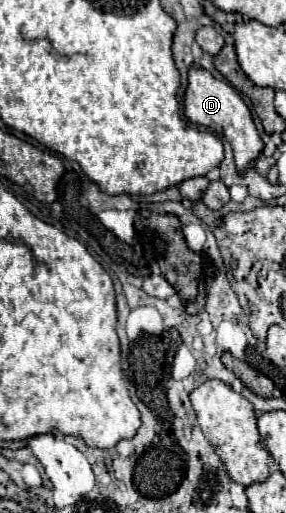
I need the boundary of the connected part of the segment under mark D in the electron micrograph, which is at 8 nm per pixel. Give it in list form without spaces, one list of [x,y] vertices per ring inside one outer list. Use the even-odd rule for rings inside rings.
[[[198,66],[190,68],[188,88],[186,88],[186,96],[184,96],[184,114],[192,124],[208,126],[230,142],[230,146],[234,150],[236,168],[240,174],[244,174],[264,150],[264,142],[256,130],[252,114],[250,114],[248,106],[244,104],[244,100],[238,96],[238,92],[228,82],[216,80],[210,72],[206,72]]]

